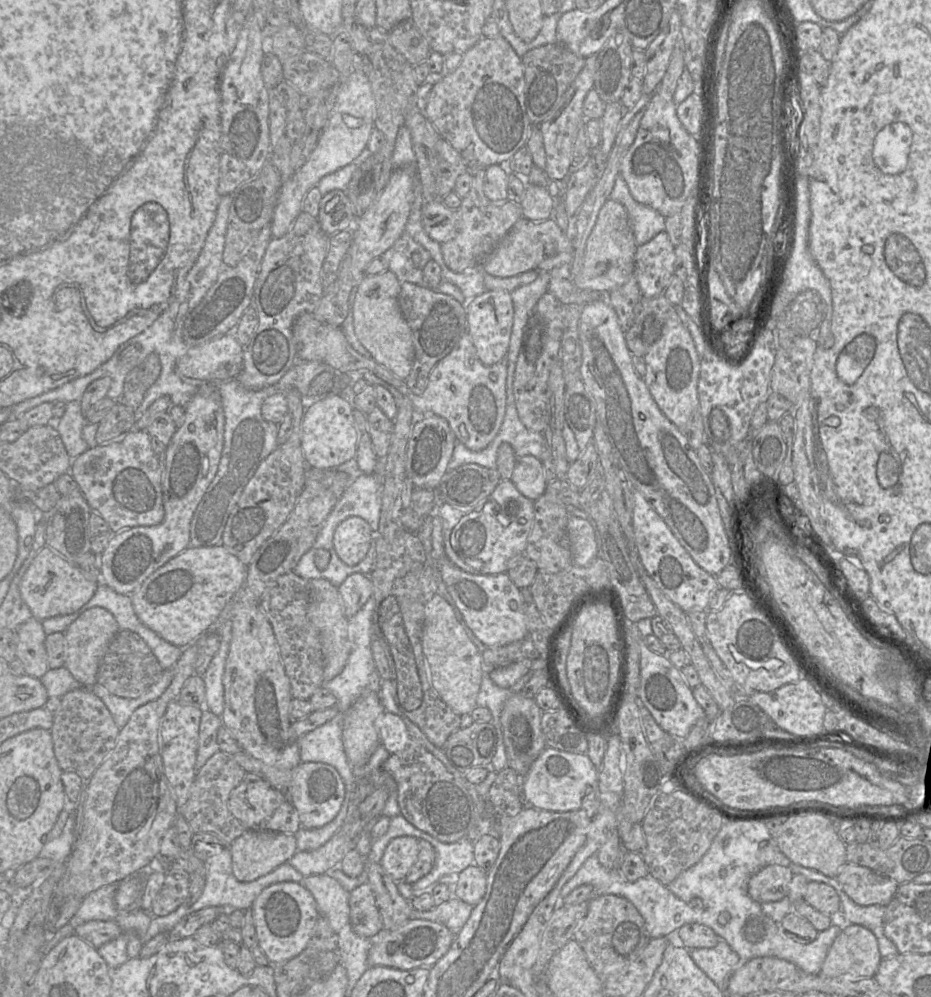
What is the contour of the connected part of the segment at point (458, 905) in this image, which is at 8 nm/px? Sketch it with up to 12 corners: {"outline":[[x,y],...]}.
{"outline":[[451,897],[427,911],[412,910],[410,919],[446,926],[455,936],[474,906]]}

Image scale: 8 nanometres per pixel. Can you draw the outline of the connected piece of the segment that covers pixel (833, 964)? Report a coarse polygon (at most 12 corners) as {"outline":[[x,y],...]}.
{"outline":[[868,928],[835,938],[820,975],[874,977],[882,961]]}

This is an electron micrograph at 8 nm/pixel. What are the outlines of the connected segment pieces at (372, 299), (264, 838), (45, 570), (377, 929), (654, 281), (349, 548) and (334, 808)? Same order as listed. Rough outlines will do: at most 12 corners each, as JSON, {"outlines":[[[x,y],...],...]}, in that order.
{"outlines":[[[390,270],[364,275],[354,331],[372,358],[405,380],[412,332],[401,283]],[[246,831],[229,846],[251,882],[298,850],[294,834]],[[49,546],[20,582],[33,617],[72,614],[99,582]],[[368,882],[349,894],[350,925],[375,939],[383,930]],[[665,231],[637,246],[642,296],[663,294],[674,275]],[[359,516],[335,529],[333,546],[348,566],[367,554],[375,533]],[[301,762],[287,798],[301,827],[338,814],[345,785],[333,766]]]}

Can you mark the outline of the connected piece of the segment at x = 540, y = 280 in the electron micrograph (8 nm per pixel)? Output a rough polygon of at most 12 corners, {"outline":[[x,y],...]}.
{"outline":[[539,271],[531,283],[511,293],[511,336],[521,346],[527,321],[548,291],[550,271]]}

